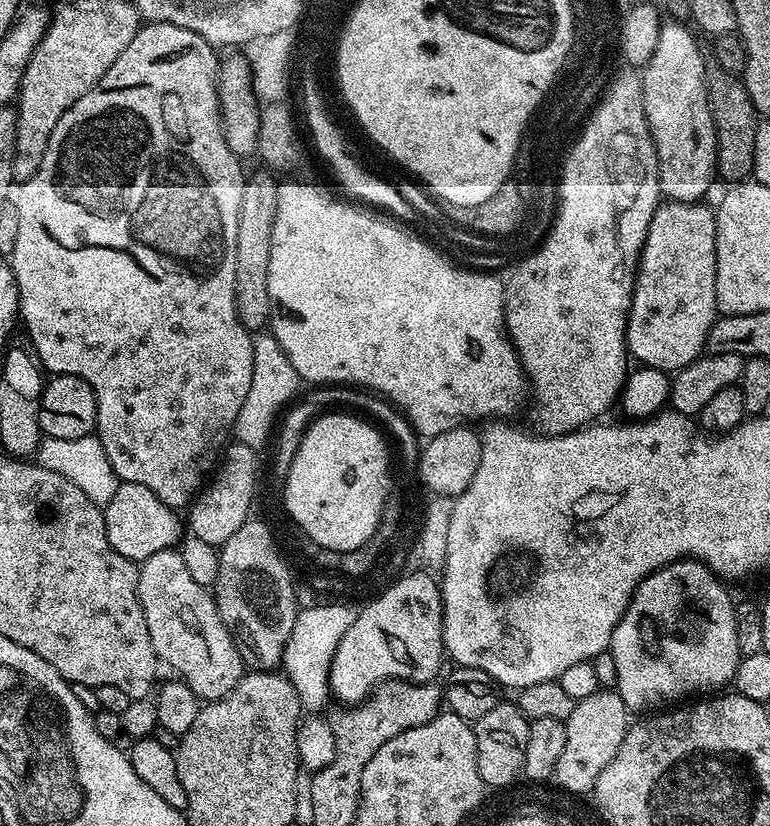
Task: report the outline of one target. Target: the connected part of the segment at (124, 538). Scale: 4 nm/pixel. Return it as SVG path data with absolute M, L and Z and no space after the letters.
M117 483L114 498L103 505L102 511L110 546L114 546L114 550L127 560L142 562L150 558L150 554L158 554L167 548L175 549L181 543L182 520L176 517L179 516L177 509L162 502L158 494L154 494L154 490L146 490L146 486Z

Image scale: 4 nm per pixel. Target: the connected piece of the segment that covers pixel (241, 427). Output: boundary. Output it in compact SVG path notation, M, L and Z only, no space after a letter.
M261 330L255 333L252 337L252 345L254 375L250 378L250 390L246 393L246 402L242 402L242 410L238 410L234 436L239 443L248 444L253 450L260 450L260 447L267 442L268 435L270 435L269 440L273 435L278 417L285 411L286 406L297 399L296 391L302 388L302 381L298 370L290 366L290 358L286 358L286 350L278 346L271 331Z

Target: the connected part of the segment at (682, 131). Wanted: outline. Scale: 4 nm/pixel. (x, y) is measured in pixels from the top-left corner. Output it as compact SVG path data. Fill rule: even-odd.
M684 22L669 23L661 23L658 46L654 46L654 54L642 72L644 117L656 147L659 191L663 195L665 192L668 200L700 202L717 175L716 134L707 102L706 64L692 37L693 29Z

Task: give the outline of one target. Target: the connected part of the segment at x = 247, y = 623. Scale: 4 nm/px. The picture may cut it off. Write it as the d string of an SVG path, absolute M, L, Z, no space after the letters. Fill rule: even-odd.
M244 524L219 549L220 561L218 574L214 585L216 609L220 617L228 625L228 631L240 651L240 658L249 669L258 672L271 672L281 667L284 658L284 647L290 638L290 630L294 630L294 618L298 611L297 597L288 589L288 574L277 559L276 548L268 532L260 524Z

